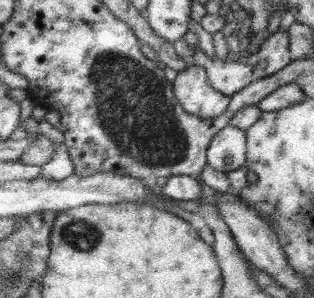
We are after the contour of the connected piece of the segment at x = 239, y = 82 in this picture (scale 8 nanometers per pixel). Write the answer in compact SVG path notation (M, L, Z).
M200 49L191 57L190 64L203 66L209 73L210 84L228 96L244 90L256 79L254 69L250 65L232 59L213 60Z

